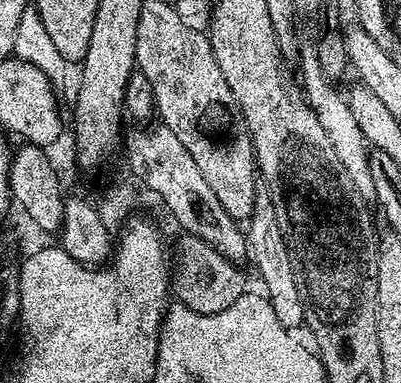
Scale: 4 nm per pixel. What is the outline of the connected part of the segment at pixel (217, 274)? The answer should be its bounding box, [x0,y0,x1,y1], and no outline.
[172,236,247,314]

